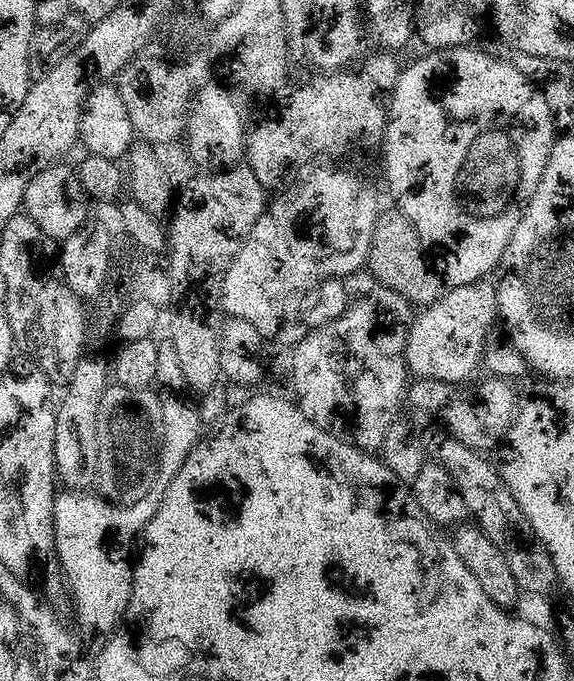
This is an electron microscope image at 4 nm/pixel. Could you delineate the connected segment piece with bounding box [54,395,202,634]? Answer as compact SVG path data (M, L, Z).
M164 396L161 399L162 426L164 427L164 441L160 444L160 461L154 474L154 482L150 482L150 490L138 502L133 504L114 504L105 500L103 496L92 490L74 492L64 490L59 493L54 502L54 534L56 535L56 558L59 571L66 581L66 588L72 591L72 604L76 607L76 616L88 628L96 632L111 634L116 631L117 624L124 619L124 612L128 609L130 594L132 593L132 569L134 545L144 528L154 518L158 505L162 502L162 494L166 494L166 486L174 479L174 474L182 470L182 462L194 450L194 446L202 435L200 410L195 403L183 400L180 396Z

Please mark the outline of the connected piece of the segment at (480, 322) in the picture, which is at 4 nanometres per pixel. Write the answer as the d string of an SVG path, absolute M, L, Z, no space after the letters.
M485 278L483 280L475 280L469 284L457 284L449 287L447 290L441 291L440 297L434 301L433 304L421 307L419 311L412 317L412 323L408 326L408 345L404 351L404 360L408 364L408 371L413 377L430 377L434 379L441 379L442 382L448 382L457 386L463 385L462 382L471 374L475 368L481 367L484 358L484 343L486 338L493 331L492 323L497 323L498 313L496 310L496 285L491 279Z

